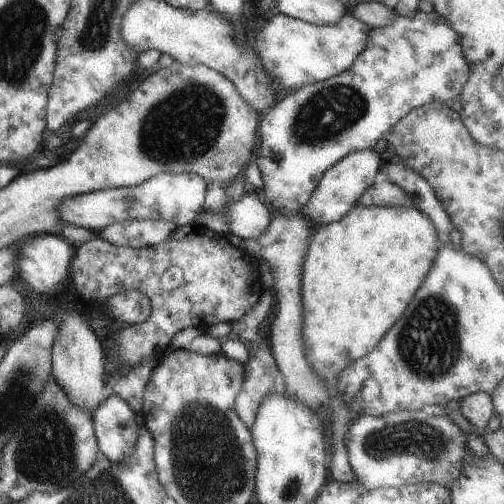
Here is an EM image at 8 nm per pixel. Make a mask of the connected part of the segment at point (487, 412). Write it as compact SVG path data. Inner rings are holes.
M482 391L469 394L457 402L456 409L480 432L486 430L488 421L495 414L491 394Z

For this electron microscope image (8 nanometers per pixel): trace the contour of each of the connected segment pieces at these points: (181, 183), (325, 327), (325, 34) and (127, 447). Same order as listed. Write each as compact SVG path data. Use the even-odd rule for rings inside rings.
M158 173L135 187L112 187L76 197L67 197L59 206L59 217L63 225L72 225L99 234L107 226L129 219L152 219L172 221L179 227L192 225L199 211L203 210L208 183L196 175L185 173Z
M354 205L350 212L347 212L339 221L331 222L327 225L316 226L317 232L312 234L309 240L308 250L304 259L302 267L301 278L301 293L303 300L303 339L304 344L307 346L307 357L315 368L315 371L327 382L329 393L331 394L331 409L333 412L330 424L332 425L333 434L330 435L330 456L328 458L328 479L338 481L341 483L349 483L357 480L354 471L349 463L347 450L345 449L345 434L348 432L351 420L357 414L349 409L337 396L335 391L335 382L337 374L345 367L348 366L353 360L359 359L361 356L368 354L375 346L382 340L382 337L390 330L402 313L409 305L412 296L420 288L428 273L432 270L432 265L437 257L437 252L440 246L439 236L436 227L431 221L431 218L422 211L414 207L393 206L393 207L367 207L364 205Z
M282 13L272 16L272 20L256 35L254 46L260 64L267 70L269 77L282 90L282 94L295 91L301 86L309 85L331 76L343 73L367 47L367 40L373 27L346 13L335 25L315 25L295 19Z
M110 393L92 414L100 456L110 462L124 463L136 446L139 430L133 412L123 398Z

